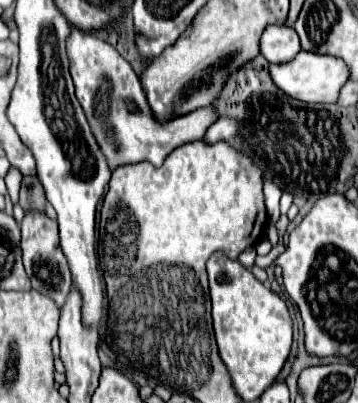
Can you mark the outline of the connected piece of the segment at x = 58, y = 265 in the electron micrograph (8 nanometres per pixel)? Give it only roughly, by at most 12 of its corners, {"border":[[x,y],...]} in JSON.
{"border":[[29,210],[21,222],[23,264],[35,290],[59,306],[71,272],[57,220]]}

